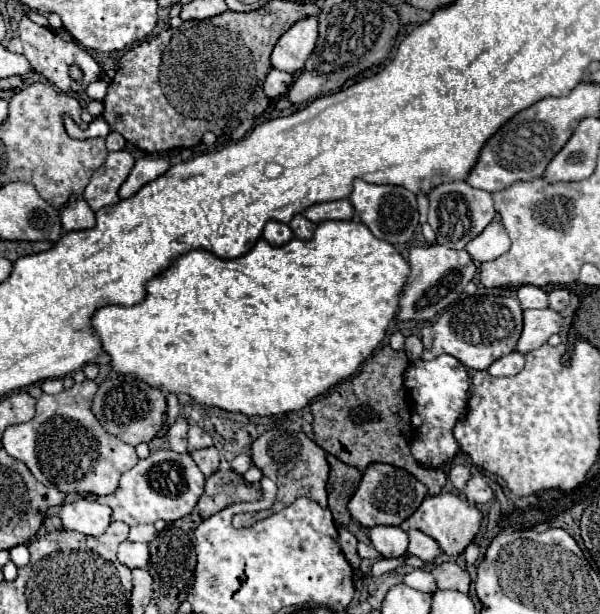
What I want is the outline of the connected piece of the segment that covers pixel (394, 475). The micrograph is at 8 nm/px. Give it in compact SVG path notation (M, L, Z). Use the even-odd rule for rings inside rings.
M369 464L347 508L353 520L357 520L367 528L373 528L379 524L399 526L405 518L409 518L419 508L425 494L427 494L427 486L419 482L415 476L411 476L407 470L395 468L391 464Z

